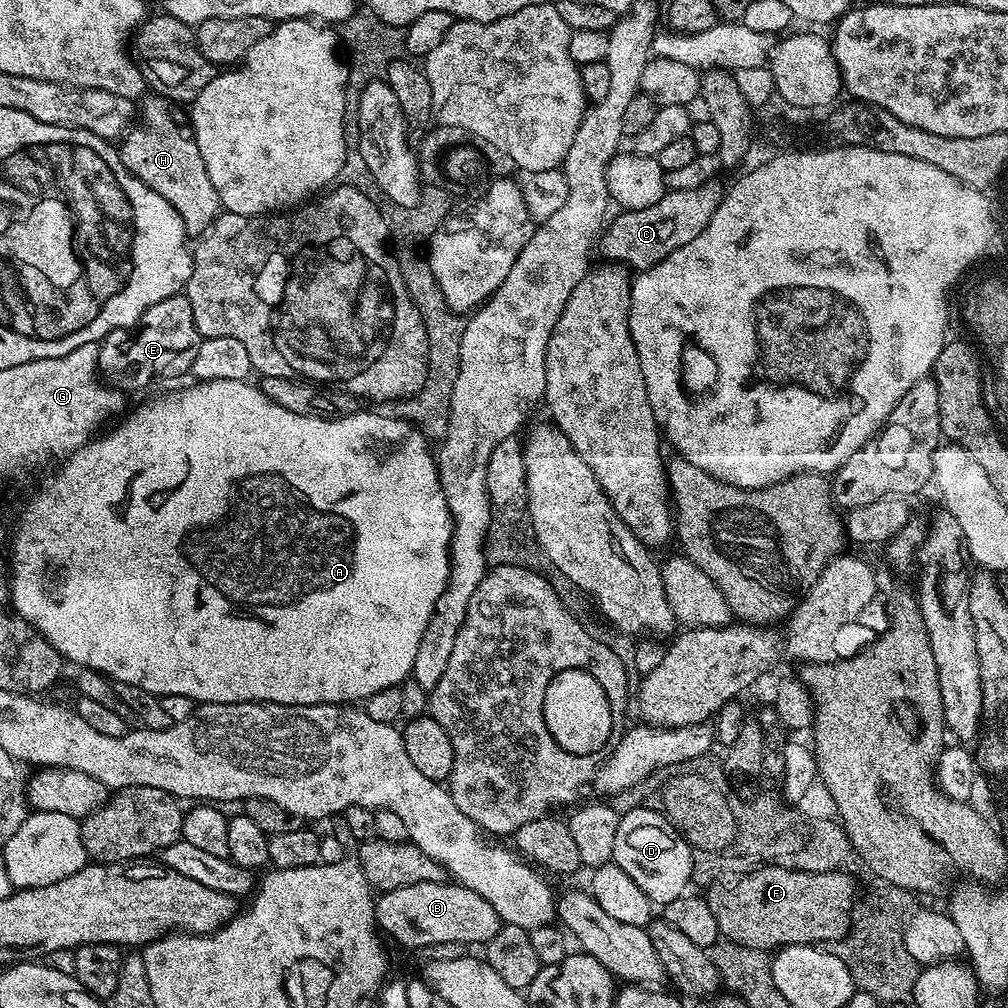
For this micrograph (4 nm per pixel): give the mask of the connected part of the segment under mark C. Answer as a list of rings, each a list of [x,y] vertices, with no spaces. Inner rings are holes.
[[[715,179],[694,190],[668,190],[663,198],[654,202],[654,206],[646,206],[642,210],[624,210],[619,213],[621,216],[613,215],[599,237],[598,252],[600,248],[605,261],[623,262],[632,270],[653,268],[662,262],[662,258],[674,254],[678,246],[694,242],[694,238],[706,230],[726,191],[725,185],[720,183],[719,179]]]

